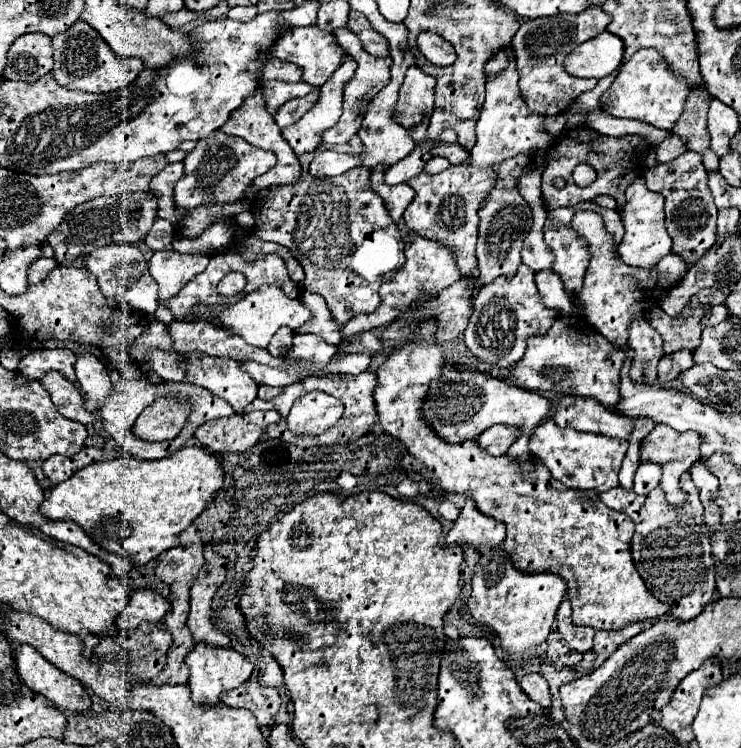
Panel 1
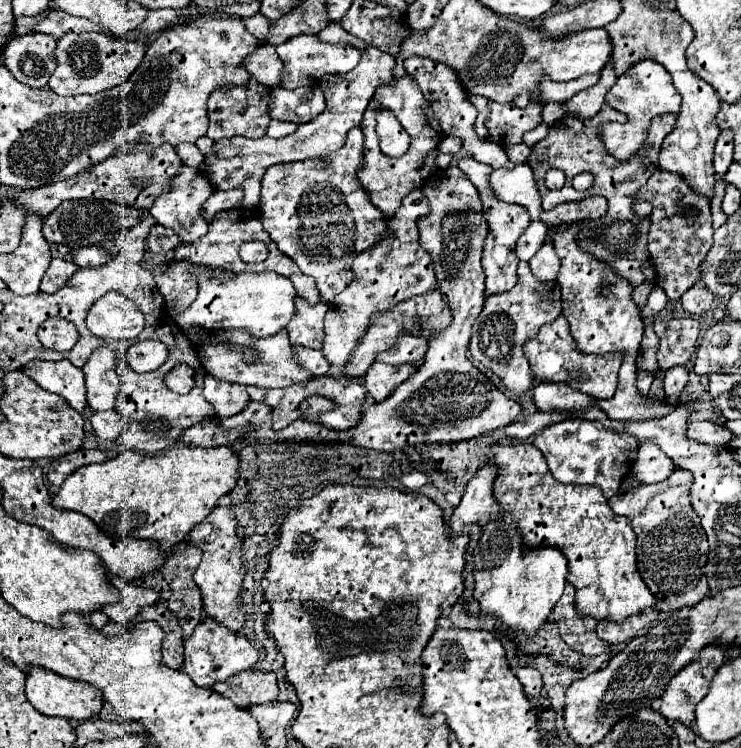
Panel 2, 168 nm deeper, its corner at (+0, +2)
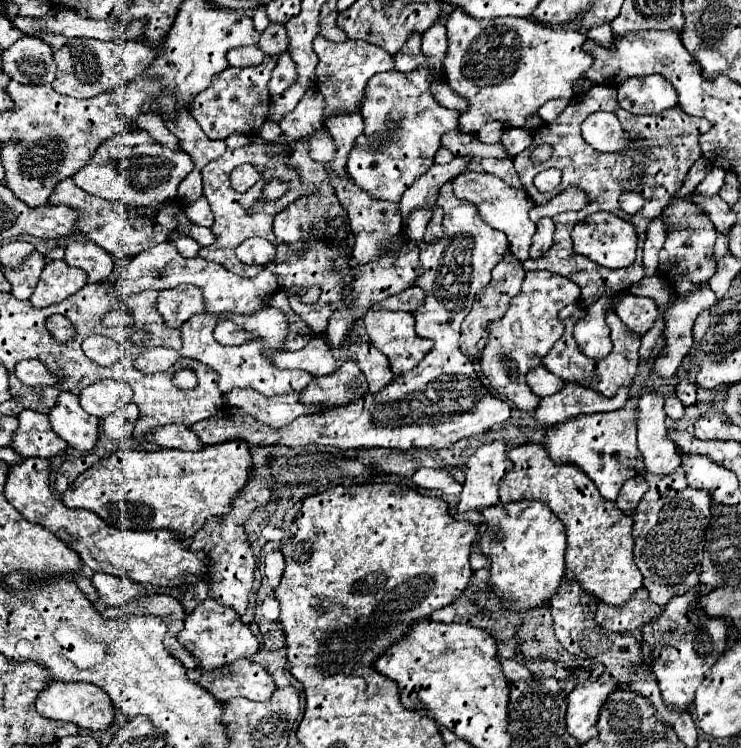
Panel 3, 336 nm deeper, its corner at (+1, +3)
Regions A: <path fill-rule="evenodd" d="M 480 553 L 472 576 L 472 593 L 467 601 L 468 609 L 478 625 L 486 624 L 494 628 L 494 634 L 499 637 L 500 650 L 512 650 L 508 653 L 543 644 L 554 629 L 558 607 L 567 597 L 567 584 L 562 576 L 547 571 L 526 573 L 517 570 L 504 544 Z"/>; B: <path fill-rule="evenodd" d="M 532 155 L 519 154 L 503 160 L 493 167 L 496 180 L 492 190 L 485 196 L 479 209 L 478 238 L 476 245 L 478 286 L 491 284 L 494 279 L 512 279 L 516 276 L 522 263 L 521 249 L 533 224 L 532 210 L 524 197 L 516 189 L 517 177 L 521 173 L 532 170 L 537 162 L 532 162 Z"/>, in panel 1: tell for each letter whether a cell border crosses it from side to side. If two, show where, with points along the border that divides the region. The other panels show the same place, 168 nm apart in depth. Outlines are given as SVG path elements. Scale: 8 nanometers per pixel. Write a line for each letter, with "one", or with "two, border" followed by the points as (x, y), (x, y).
A: one
B: one

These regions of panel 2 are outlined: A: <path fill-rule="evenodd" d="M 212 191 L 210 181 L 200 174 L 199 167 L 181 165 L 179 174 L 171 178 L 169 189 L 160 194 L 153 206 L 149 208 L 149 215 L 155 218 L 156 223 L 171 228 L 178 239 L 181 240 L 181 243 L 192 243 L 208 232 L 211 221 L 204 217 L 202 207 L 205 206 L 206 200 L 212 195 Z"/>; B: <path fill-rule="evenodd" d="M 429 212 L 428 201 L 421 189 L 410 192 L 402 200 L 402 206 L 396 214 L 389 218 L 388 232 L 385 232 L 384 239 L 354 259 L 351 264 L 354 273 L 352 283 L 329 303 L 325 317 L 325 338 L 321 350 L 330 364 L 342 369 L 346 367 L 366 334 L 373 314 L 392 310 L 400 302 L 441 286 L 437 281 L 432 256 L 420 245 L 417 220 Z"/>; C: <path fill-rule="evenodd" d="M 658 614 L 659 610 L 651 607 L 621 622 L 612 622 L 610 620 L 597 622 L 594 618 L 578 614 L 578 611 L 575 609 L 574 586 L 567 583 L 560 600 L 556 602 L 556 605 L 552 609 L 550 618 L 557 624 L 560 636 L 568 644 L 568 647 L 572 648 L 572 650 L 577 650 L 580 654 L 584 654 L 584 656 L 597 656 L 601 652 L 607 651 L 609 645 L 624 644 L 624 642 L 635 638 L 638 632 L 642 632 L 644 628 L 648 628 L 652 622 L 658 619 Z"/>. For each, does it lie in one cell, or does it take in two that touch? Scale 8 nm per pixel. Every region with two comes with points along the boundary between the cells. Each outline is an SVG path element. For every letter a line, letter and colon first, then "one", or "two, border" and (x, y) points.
A: one
B: one
C: two, border (597, 622), (594, 628), (595, 632), (608, 645)

